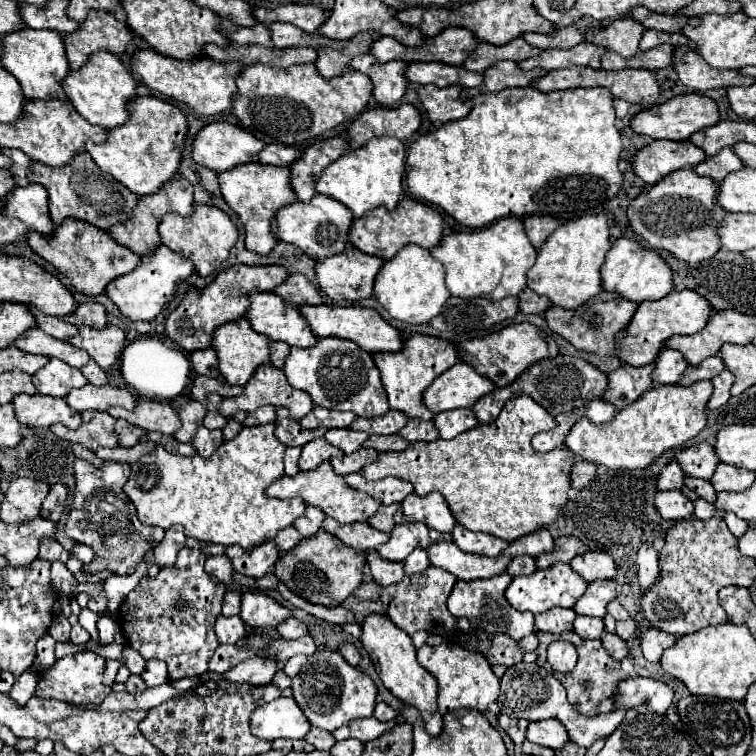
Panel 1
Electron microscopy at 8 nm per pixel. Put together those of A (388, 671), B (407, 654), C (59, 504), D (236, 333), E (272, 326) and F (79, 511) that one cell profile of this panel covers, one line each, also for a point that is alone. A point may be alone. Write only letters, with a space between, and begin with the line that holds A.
A B
C
D
E
F

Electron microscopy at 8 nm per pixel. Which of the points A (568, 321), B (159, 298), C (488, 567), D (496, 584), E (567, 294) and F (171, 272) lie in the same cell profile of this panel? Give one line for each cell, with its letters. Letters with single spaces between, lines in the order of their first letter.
A
B F
C
D
E

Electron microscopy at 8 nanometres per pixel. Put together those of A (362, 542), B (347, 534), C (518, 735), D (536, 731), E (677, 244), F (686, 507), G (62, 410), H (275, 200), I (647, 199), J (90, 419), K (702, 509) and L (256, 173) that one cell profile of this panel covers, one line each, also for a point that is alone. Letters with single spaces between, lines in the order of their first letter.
A B
C
D
E I
F
G
H L
J
K

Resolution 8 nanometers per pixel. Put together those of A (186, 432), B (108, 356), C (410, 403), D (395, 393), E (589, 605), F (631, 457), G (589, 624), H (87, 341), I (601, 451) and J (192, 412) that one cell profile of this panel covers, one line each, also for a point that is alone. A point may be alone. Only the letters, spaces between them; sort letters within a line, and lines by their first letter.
A J
B H
C D
E
F I
G

